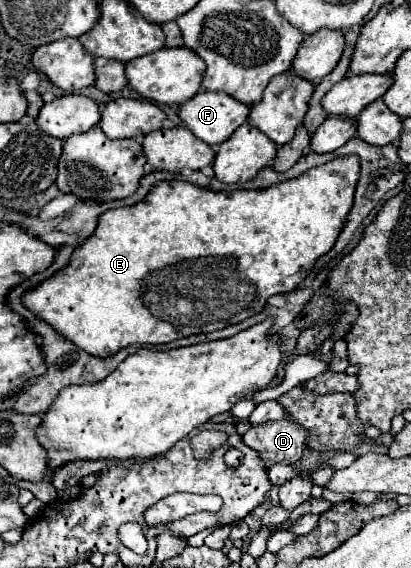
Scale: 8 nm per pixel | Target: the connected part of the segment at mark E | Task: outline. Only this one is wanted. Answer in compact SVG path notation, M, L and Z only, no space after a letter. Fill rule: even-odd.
M348 155L344 159L328 161L326 165L314 167L314 169L302 173L300 177L276 183L276 185L266 187L266 189L214 193L206 187L198 187L198 185L186 183L186 181L176 181L176 179L174 181L160 181L136 205L126 205L120 209L104 211L98 219L96 231L88 237L88 241L84 241L82 245L78 245L74 249L70 263L64 269L60 269L60 273L54 273L50 279L42 281L34 289L28 289L22 295L22 303L38 319L48 321L64 339L72 341L76 347L84 349L86 353L90 353L94 357L114 355L116 351L120 351L128 345L162 345L162 343L170 343L174 339L190 337L196 333L210 333L210 331L218 331L218 329L224 329L228 325L240 323L246 317L260 313L264 309L268 297L296 289L306 279L306 275L312 271L316 259L334 247L336 237L340 233L340 227L344 227L346 215L354 203L354 187L356 187L358 177L360 177L360 161L354 155Z

